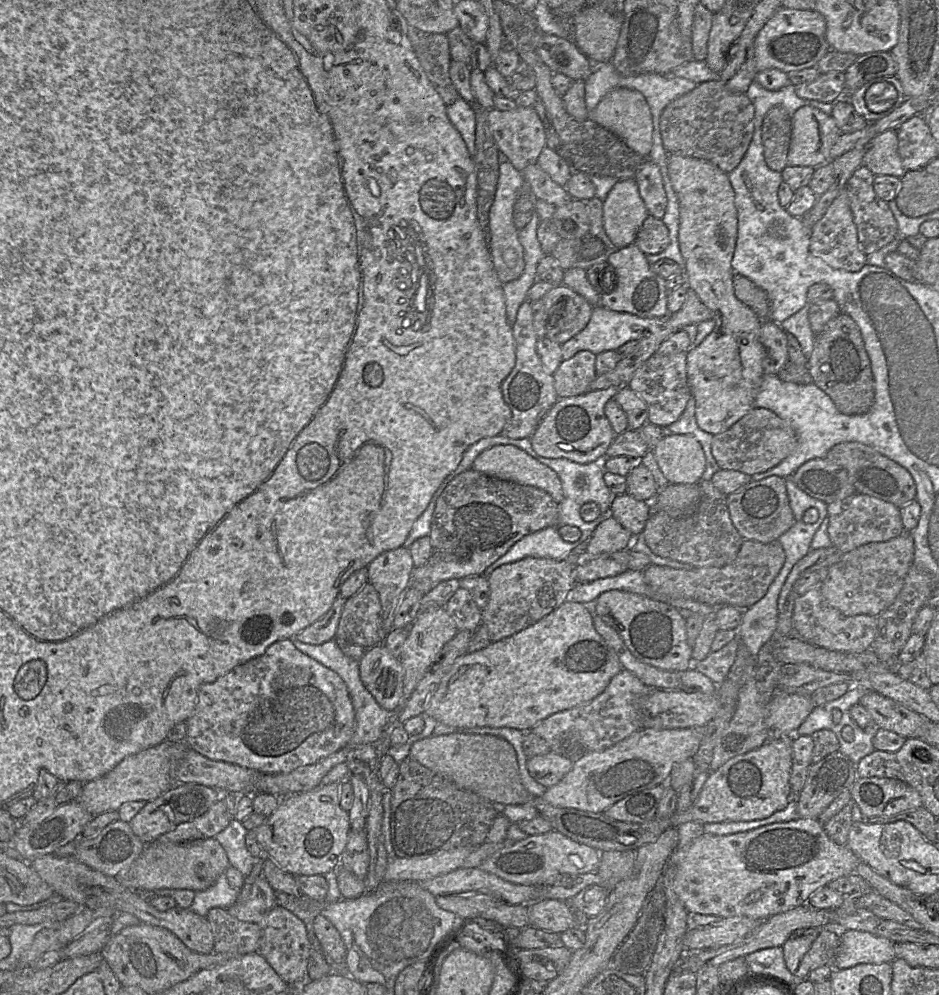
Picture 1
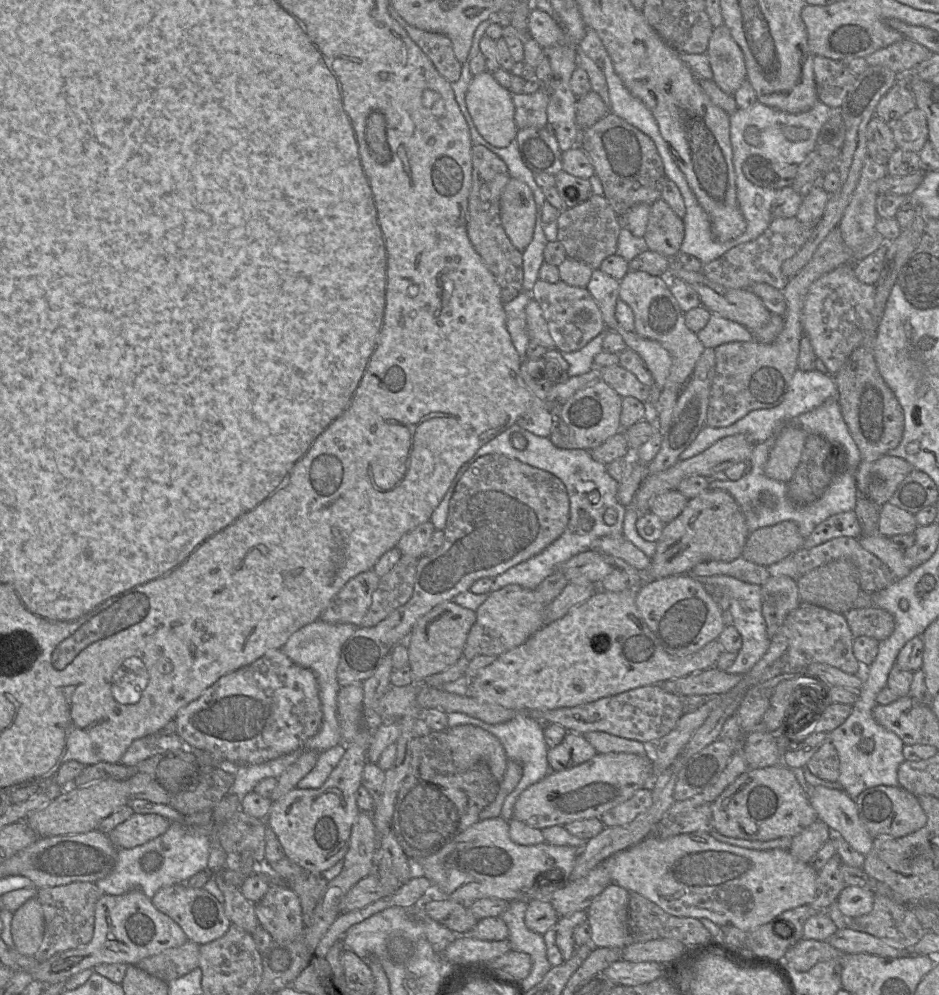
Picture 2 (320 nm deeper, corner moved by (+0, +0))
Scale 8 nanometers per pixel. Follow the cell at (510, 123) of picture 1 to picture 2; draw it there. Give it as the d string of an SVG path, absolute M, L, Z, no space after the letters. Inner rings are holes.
M537 90L532 94L514 94L514 121L518 129L544 128L547 126L547 106L550 93Z

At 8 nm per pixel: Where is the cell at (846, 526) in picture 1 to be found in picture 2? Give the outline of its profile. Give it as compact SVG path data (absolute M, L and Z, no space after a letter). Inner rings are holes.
M889 502L880 506L877 533L887 537L913 534L918 524L915 516Z

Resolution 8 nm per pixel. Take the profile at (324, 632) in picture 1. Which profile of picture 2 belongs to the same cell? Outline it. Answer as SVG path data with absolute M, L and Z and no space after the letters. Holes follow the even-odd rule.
M373 569L351 578L332 598L319 619L332 624L349 623L359 627L379 581L380 577Z

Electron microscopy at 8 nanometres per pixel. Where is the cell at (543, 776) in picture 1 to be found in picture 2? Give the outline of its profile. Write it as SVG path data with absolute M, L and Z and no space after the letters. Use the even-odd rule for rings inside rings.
M567 732L559 745L548 749L547 761L550 772L557 772L587 762L596 754L595 748L582 734Z

